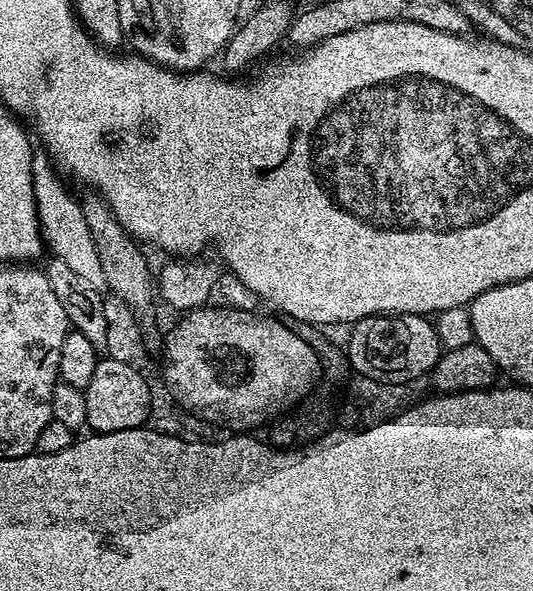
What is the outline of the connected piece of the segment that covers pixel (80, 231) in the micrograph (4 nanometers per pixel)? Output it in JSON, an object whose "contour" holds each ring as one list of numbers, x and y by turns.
{"contour":[[35,153,31,164,33,173,34,201,37,203,38,223,49,251,63,259,77,275,83,276,95,286,103,283,103,270,100,269,99,252,95,240,84,218,81,203,74,200,56,177,52,162,45,153]]}

